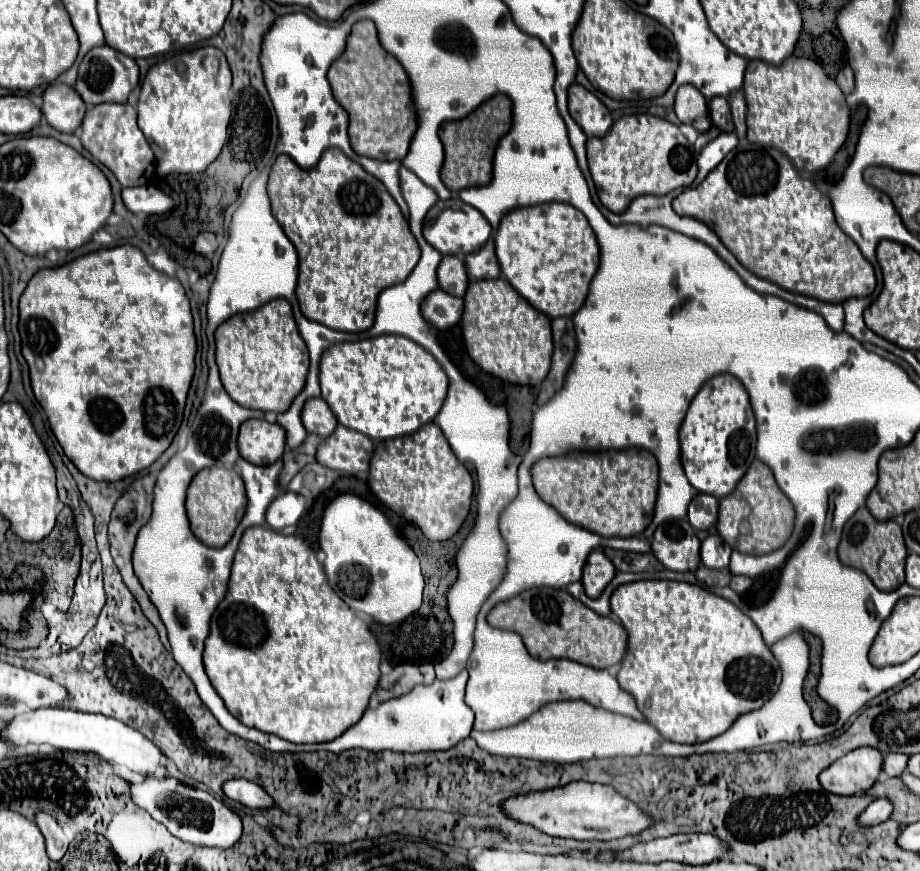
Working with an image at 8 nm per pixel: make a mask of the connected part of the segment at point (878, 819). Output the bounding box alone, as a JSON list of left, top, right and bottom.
[857,798,891,826]

